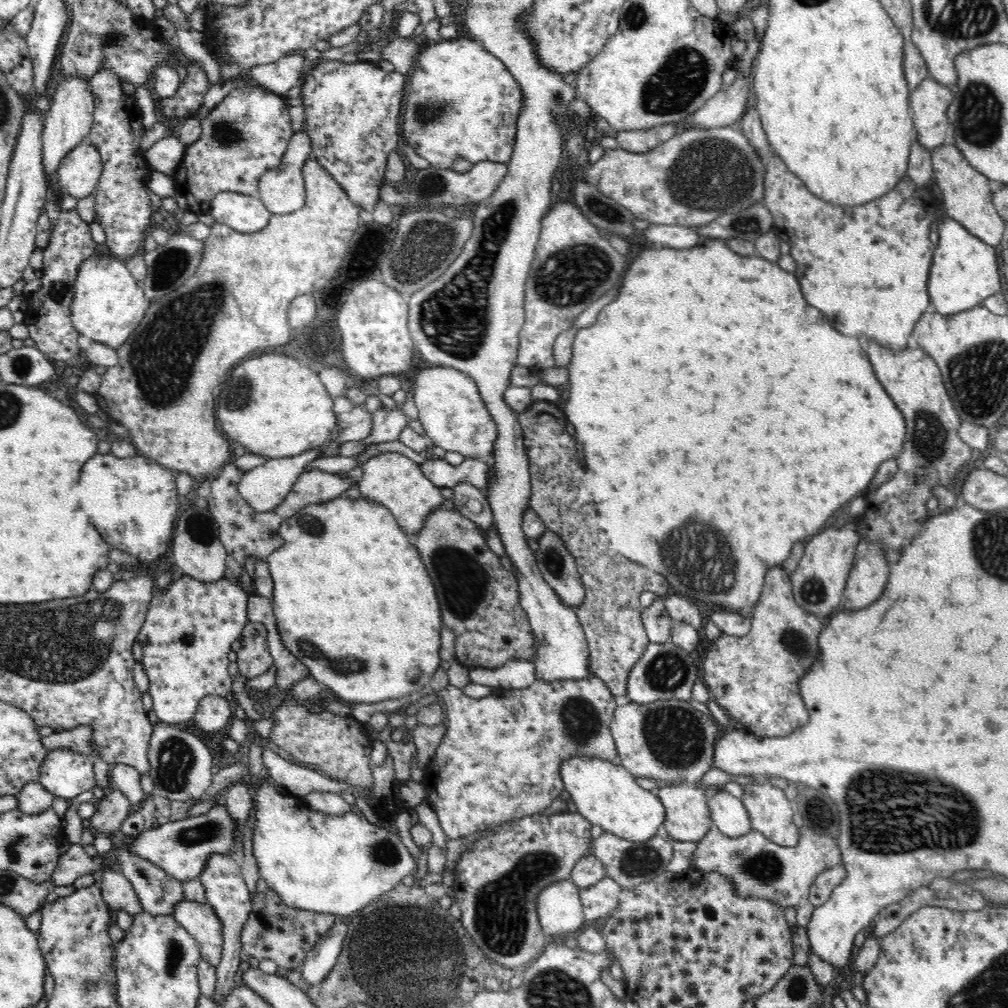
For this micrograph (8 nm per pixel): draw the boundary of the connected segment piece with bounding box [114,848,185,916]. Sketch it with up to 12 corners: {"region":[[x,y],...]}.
{"region":[[125,848],[117,870],[132,884],[143,910],[173,914],[183,883]]}

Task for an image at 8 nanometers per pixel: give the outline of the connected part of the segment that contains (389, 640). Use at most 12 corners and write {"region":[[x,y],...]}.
{"region":[[338,496],[267,556],[280,640],[342,700],[420,689],[438,594],[385,506]]}

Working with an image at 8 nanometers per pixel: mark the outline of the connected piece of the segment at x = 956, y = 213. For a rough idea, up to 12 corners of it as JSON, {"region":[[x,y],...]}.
{"region":[[956,145],[930,150],[946,216],[996,248],[990,179]]}

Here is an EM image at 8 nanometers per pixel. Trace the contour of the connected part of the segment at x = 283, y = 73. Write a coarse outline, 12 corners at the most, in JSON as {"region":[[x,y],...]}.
{"region":[[282,56],[252,66],[247,78],[285,97],[299,83],[305,59]]}

